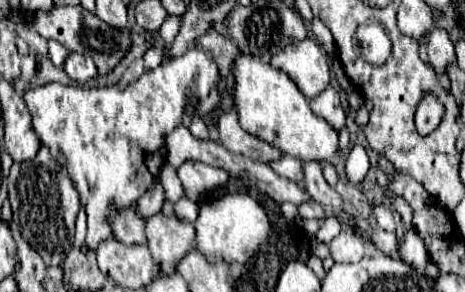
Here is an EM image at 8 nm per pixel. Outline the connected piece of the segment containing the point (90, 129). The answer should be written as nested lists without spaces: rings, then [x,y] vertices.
[[[190,47],[182,57],[144,73],[124,91],[116,87],[84,89],[62,83],[46,83],[24,91],[24,101],[42,145],[48,145],[52,155],[64,163],[86,207],[88,249],[94,251],[100,241],[112,237],[106,223],[112,205],[114,209],[134,205],[158,181],[164,163],[164,135],[180,125],[184,105],[190,99],[204,99],[212,89],[212,81],[218,79],[218,65],[210,61],[210,53]]]

